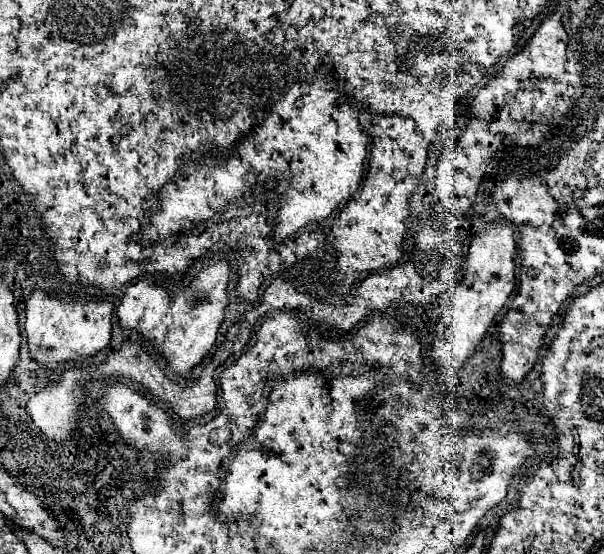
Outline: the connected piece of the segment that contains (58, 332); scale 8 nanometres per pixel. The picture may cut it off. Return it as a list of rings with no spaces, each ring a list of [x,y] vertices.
[[[42,289],[32,291],[26,299],[26,323],[30,355],[44,367],[54,369],[54,363],[74,361],[80,357],[102,351],[112,333],[112,303],[110,301],[84,301],[70,297],[56,297]]]

